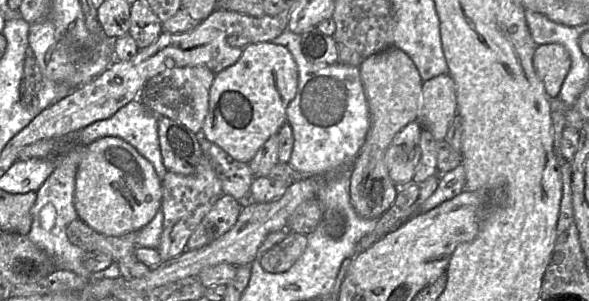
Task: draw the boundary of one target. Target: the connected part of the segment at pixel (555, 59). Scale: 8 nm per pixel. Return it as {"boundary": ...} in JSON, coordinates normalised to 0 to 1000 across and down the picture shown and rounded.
{"boundary":[[[944,143],[912,153],[905,219],[930,322],[944,326],[969,223],[969,193],[961,159]]]}

